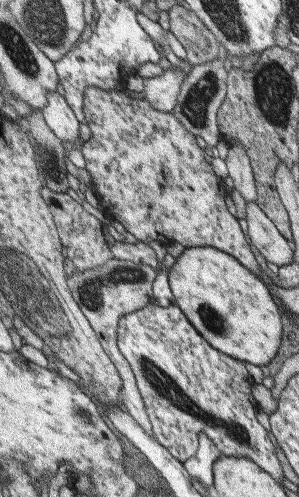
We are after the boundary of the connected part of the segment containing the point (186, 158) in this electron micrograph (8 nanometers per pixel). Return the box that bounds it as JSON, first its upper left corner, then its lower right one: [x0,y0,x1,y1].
[82,87,271,289]

